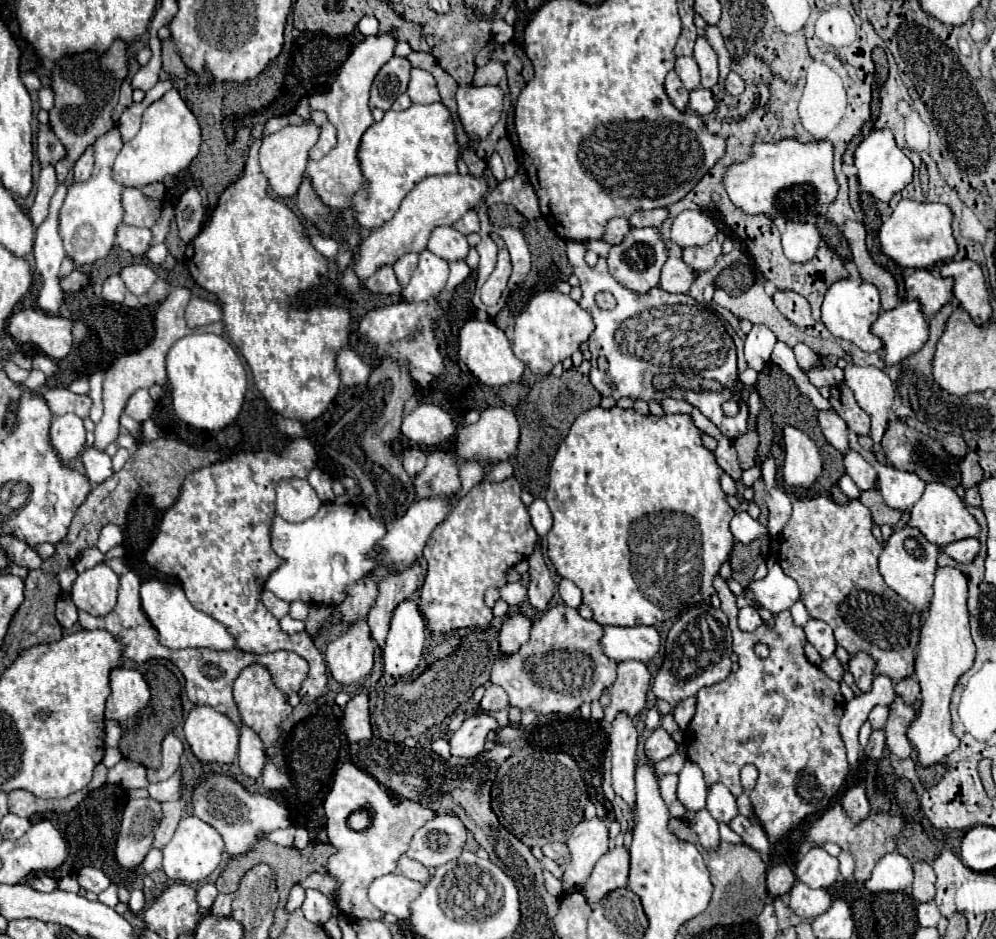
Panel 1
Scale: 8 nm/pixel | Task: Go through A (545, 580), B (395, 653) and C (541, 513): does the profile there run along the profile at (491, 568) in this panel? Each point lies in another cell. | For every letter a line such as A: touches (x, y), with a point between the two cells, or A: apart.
A: touches (533, 551)
B: touches (421, 612)
C: touches (533, 525)

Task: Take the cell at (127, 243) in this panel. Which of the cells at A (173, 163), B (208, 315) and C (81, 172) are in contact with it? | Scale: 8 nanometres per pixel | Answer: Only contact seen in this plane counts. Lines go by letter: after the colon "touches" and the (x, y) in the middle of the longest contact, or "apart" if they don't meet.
A: apart
B: apart
C: apart

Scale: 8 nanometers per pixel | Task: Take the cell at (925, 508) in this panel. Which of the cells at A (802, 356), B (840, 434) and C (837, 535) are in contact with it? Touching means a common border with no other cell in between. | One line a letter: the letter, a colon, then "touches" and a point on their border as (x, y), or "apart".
A: apart
B: apart
C: apart

